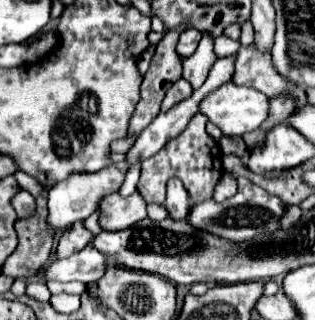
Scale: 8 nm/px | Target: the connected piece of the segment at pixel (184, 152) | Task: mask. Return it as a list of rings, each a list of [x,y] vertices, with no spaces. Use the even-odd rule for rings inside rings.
[[[198,114],[194,116],[194,120],[190,120],[190,124],[186,126],[186,132],[182,132],[180,136],[176,136],[174,140],[170,140],[170,144],[166,144],[166,148],[162,148],[158,154],[154,154],[152,158],[148,158],[142,164],[142,174],[140,174],[140,182],[138,182],[138,192],[142,194],[142,198],[150,204],[164,204],[166,200],[166,184],[170,178],[180,178],[184,188],[190,194],[192,204],[200,204],[202,200],[210,200],[214,186],[218,184],[220,176],[222,176],[222,152],[217,141],[215,141],[206,132],[206,116]]]

